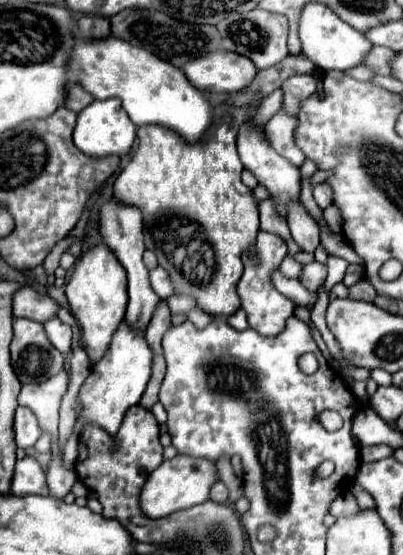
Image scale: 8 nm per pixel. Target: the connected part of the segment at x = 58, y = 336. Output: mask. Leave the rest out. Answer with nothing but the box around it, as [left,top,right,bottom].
[43,318,71,370]

